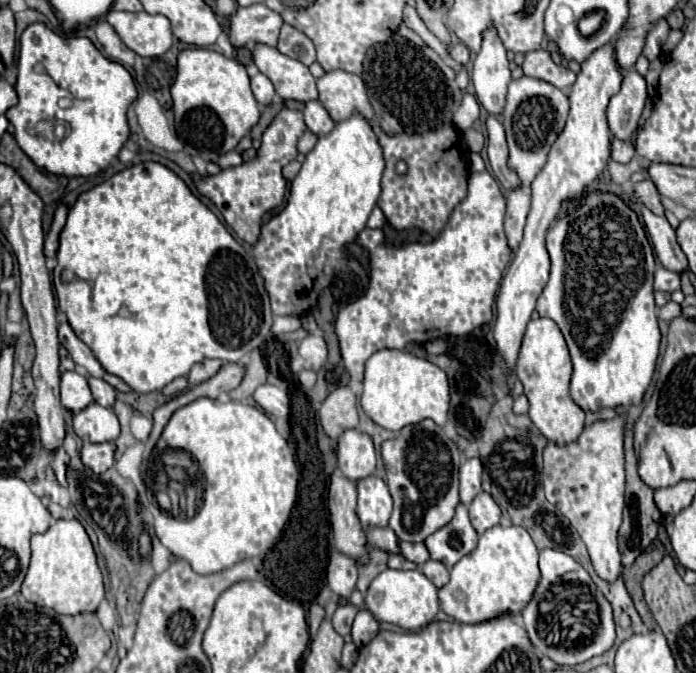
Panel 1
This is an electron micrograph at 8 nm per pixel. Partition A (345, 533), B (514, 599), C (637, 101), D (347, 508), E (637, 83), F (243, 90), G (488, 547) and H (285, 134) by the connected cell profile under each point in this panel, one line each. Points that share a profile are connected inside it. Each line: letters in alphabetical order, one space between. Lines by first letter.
A D
B G
C E
F
H

